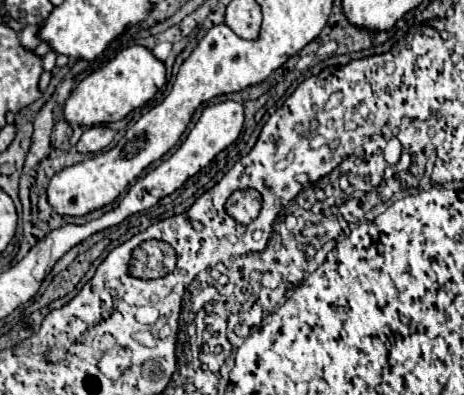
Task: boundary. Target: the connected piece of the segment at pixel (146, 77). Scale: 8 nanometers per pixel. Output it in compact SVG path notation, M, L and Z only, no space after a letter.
M133 44L121 50L107 66L91 72L79 86L71 92L65 102L67 122L77 122L83 126L97 126L123 120L131 110L149 102L165 86L165 64L153 56L153 52L141 44Z

